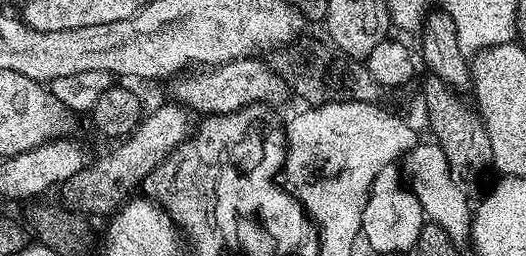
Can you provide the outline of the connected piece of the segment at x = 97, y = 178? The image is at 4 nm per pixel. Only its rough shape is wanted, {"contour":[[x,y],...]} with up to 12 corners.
{"contour":[[178,103],[61,185],[62,204],[110,215],[189,136]]}

